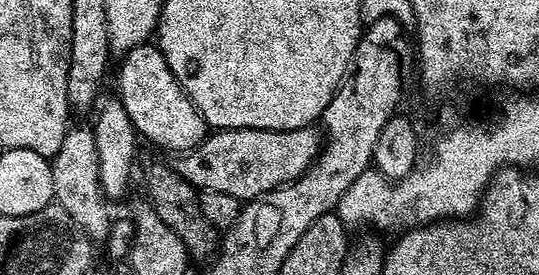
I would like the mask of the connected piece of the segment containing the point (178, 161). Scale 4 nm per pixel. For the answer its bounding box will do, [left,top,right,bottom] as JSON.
[171,127,322,202]

